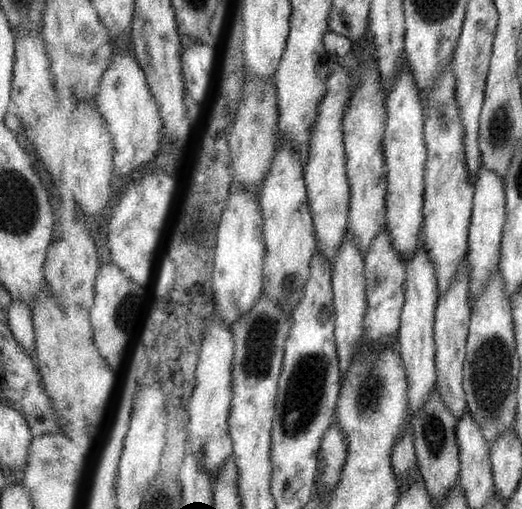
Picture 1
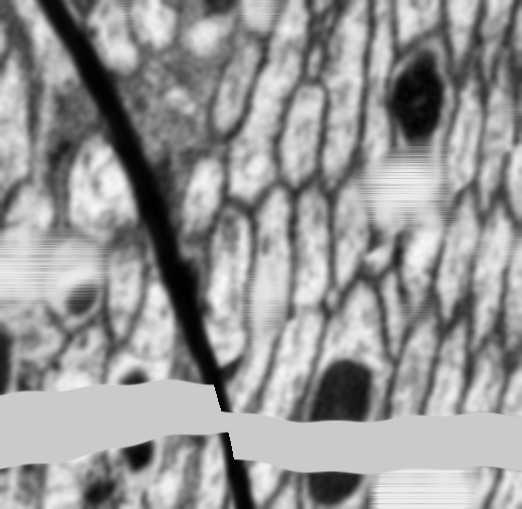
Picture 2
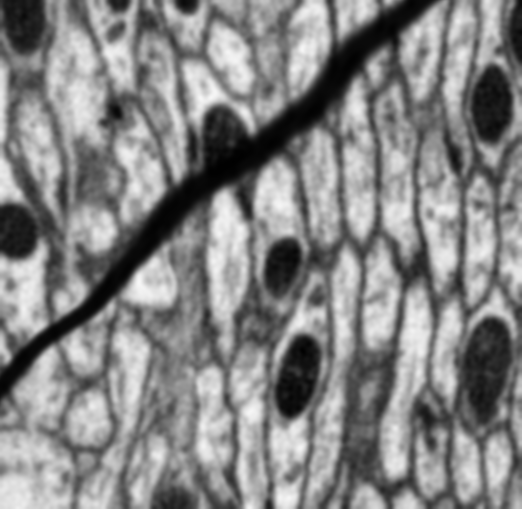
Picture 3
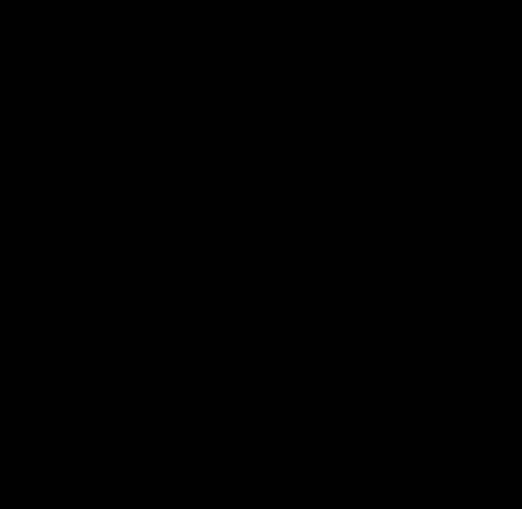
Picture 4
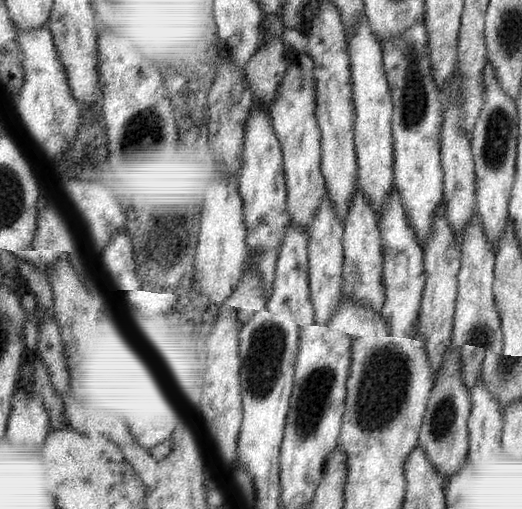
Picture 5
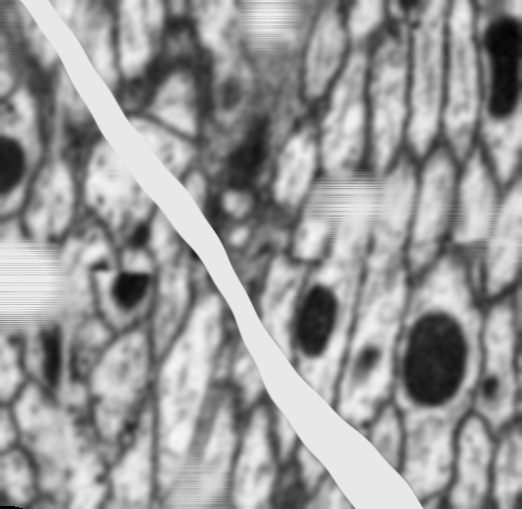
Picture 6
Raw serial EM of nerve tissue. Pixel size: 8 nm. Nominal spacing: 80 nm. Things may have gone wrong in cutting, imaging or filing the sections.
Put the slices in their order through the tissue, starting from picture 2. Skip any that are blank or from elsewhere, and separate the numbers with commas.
2, 6, 5, 1, 3

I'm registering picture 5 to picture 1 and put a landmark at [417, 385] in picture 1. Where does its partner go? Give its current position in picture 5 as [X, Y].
[431, 383]

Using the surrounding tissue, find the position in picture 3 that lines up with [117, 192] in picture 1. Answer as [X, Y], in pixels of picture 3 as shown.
[121, 224]

